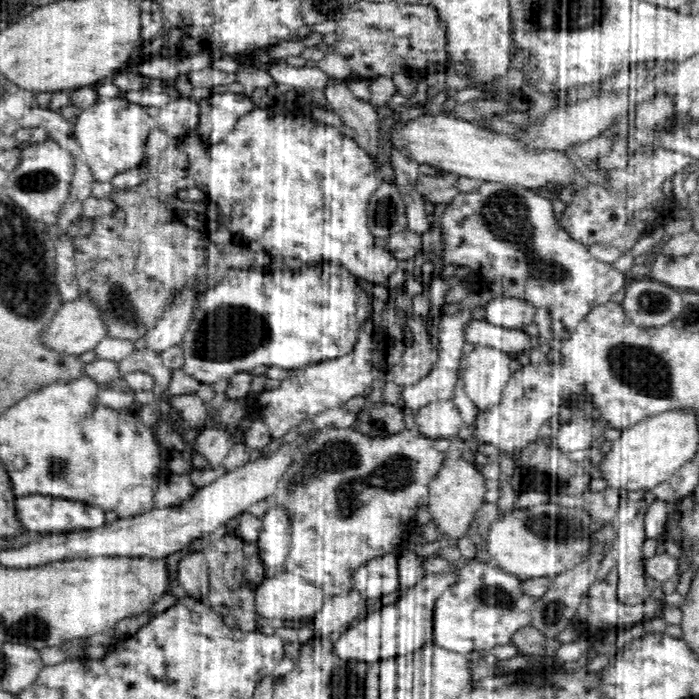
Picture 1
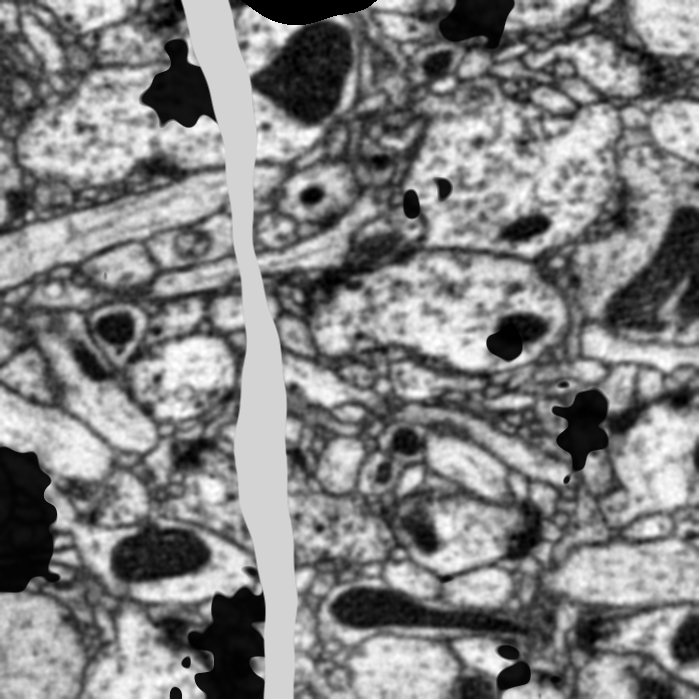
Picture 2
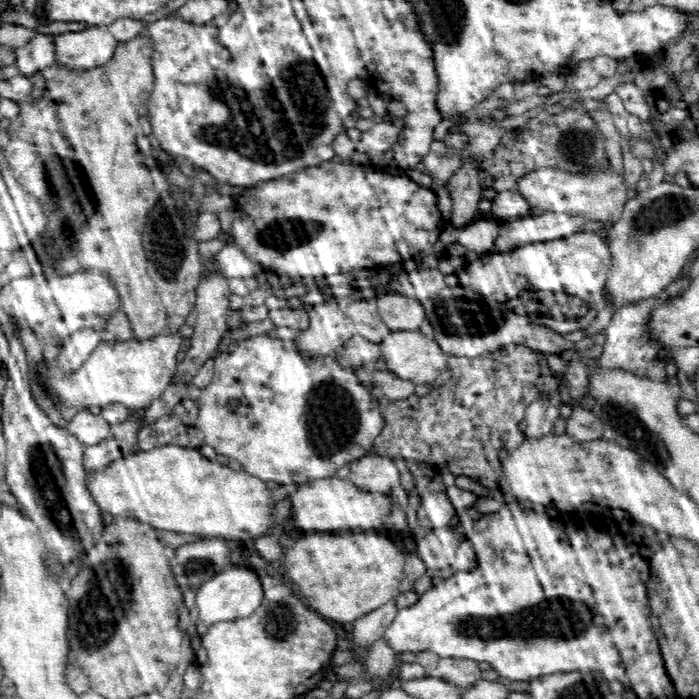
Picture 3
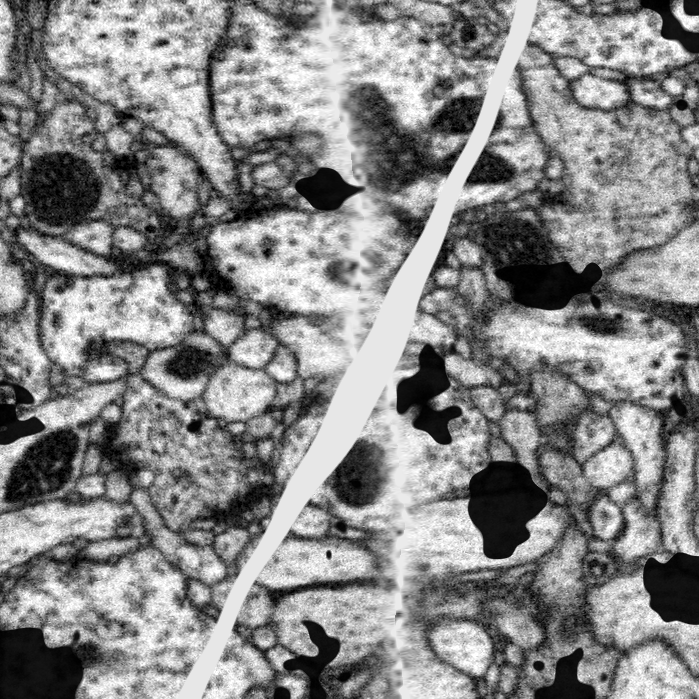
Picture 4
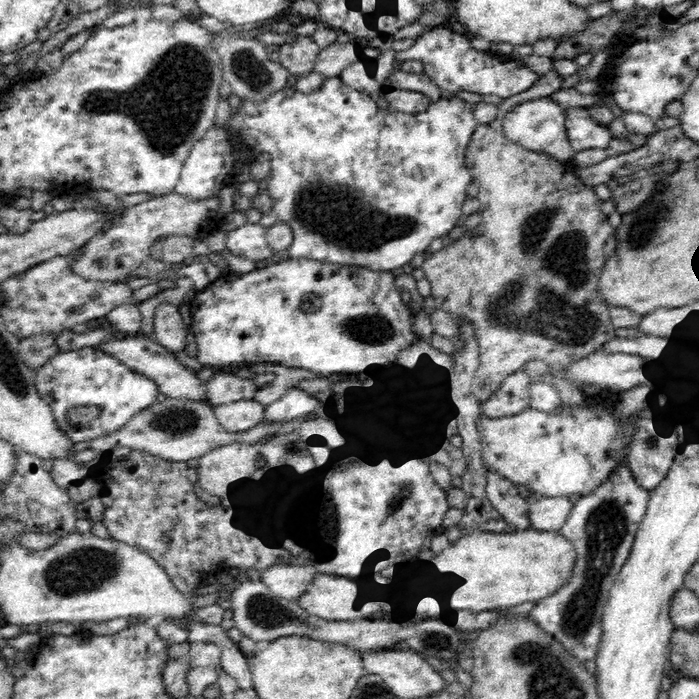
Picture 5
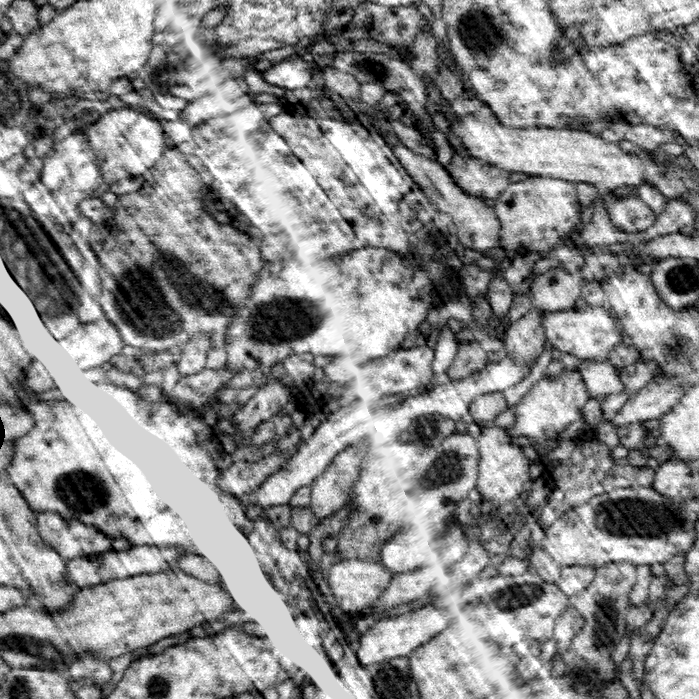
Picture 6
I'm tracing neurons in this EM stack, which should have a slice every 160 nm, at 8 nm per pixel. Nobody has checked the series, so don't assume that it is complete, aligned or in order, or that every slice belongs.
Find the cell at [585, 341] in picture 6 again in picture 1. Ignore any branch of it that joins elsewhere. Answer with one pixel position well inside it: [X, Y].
[479, 333]

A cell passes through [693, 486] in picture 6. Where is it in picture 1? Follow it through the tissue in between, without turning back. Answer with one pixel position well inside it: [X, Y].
[632, 588]

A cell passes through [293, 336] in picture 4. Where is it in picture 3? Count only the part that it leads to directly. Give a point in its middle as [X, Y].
[330, 326]

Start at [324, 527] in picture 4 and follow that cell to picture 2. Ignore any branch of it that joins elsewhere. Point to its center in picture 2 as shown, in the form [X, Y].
[405, 576]

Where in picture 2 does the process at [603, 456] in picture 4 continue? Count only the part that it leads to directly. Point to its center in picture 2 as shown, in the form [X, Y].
[655, 526]

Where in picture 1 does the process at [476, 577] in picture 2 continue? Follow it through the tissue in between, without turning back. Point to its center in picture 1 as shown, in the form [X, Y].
[287, 596]

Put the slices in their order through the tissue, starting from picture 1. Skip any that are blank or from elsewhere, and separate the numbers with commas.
1, 6, 2, 5, 3, 4

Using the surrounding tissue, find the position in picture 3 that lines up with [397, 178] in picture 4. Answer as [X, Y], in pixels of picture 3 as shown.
[272, 149]

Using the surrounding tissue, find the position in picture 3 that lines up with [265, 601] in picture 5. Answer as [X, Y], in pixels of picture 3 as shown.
[383, 502]

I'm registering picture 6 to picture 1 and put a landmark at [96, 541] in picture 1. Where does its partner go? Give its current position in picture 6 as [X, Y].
[113, 565]

